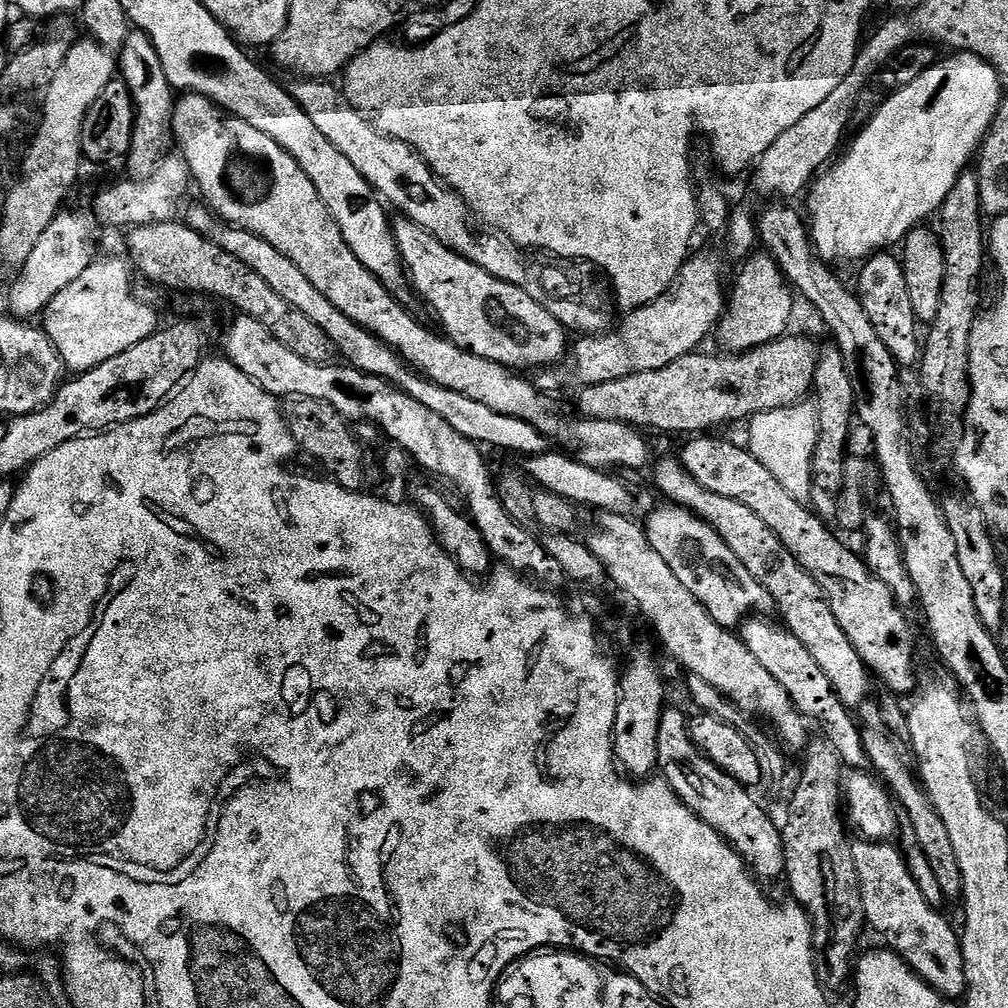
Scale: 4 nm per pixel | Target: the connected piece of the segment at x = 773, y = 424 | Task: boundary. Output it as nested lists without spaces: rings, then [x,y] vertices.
[[[799,402],[788,408],[760,412],[751,417],[746,447],[749,452],[790,490],[797,498],[808,498],[812,494],[812,459],[816,449],[816,439],[820,433],[820,420],[811,403]]]

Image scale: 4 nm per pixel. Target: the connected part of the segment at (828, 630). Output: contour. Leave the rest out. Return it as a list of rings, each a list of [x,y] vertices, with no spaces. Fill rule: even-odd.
[[[679,459],[658,460],[655,461],[656,488],[664,495],[663,499],[680,505],[687,512],[693,512],[699,520],[705,520],[720,535],[722,542],[734,550],[738,562],[742,562],[742,566],[746,566],[746,570],[750,570],[750,574],[754,574],[754,578],[766,586],[772,595],[775,611],[784,615],[783,627],[792,632],[794,638],[806,646],[806,650],[810,650],[814,662],[818,662],[826,678],[830,678],[840,701],[850,710],[856,710],[859,704],[866,703],[872,696],[872,669],[858,654],[858,650],[854,650],[854,642],[846,638],[846,630],[838,626],[838,618],[834,618],[834,610],[830,610],[830,602],[822,586],[818,586],[818,582],[806,574],[802,566],[798,566],[794,554],[782,546],[782,538],[778,538],[778,534],[774,534],[774,530],[770,530],[770,526],[766,526],[766,522],[762,522],[754,510],[742,506],[742,502],[734,498],[722,498],[706,490],[706,486],[696,481]]]

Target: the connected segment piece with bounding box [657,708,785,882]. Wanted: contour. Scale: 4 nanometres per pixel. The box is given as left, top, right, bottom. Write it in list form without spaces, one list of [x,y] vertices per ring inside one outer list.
[[[665,709],[660,719],[657,765],[663,779],[700,820],[719,833],[740,856],[759,881],[781,879],[785,875],[783,838],[778,824],[766,814],[735,776],[703,754],[690,740],[692,734],[683,714]]]

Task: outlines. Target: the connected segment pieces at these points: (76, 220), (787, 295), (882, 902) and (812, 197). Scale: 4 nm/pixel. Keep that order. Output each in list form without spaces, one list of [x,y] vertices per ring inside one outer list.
[[[61,211],[54,222],[46,226],[46,234],[38,238],[38,246],[34,246],[28,261],[15,273],[17,276],[12,289],[7,289],[11,315],[21,322],[35,321],[35,316],[37,319],[43,313],[54,294],[58,294],[58,290],[66,290],[66,286],[76,281],[86,271],[86,266],[92,264],[92,239],[96,236],[98,225],[91,215],[68,211]]]
[[[760,250],[741,264],[744,265],[736,276],[736,285],[733,288],[731,285],[724,315],[714,333],[715,339],[720,339],[724,347],[721,349],[728,354],[750,352],[763,344],[774,343],[789,331],[788,323],[792,320],[794,289],[775,258]]]
[[[858,840],[852,845],[854,863],[859,876],[861,896],[864,904],[867,925],[871,926],[886,940],[891,951],[896,951],[914,969],[931,988],[945,999],[956,1000],[967,991],[965,982],[965,962],[961,954],[960,936],[951,924],[942,916],[939,909],[932,908],[922,890],[918,888],[913,875],[910,874],[907,860],[903,853],[891,843],[883,841]]]
[[[956,52],[949,56],[952,56],[949,60],[944,60],[944,58],[937,59],[935,64],[931,64],[922,74],[918,74],[918,78],[914,78],[913,81],[897,87],[900,89],[889,100],[887,97],[876,111],[876,115],[859,129],[860,137],[853,142],[848,156],[841,155],[811,185],[810,191],[807,193],[807,196],[809,196],[806,216],[810,221],[812,243],[818,255],[820,255],[821,260],[825,262],[833,262],[832,260],[856,260],[855,262],[863,262],[869,256],[875,254],[875,252],[891,249],[893,247],[891,244],[899,245],[917,225],[923,225],[928,220],[926,219],[927,216],[935,217],[939,213],[943,203],[946,202],[947,195],[950,194],[950,190],[953,190],[955,183],[958,182],[960,176],[969,167],[970,164],[968,163],[971,160],[973,163],[974,157],[981,151],[982,141],[991,130],[992,124],[995,122],[996,112],[999,110],[1002,97],[1002,90],[1000,90],[1002,77],[992,65],[987,64],[983,58],[976,56],[972,52]]]

